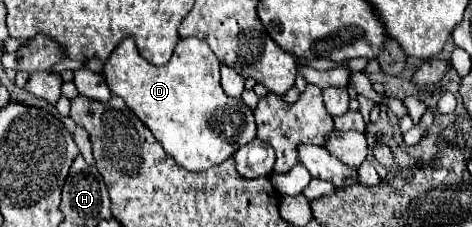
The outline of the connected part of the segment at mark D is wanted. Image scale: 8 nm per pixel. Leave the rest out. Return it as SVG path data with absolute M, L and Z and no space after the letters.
M126 37L106 59L102 77L110 93L122 97L124 103L132 109L132 113L154 133L156 141L168 151L168 155L172 155L188 171L206 171L222 163L224 159L232 157L238 147L256 139L256 123L252 111L244 107L242 99L232 99L222 91L220 63L212 53L212 49L196 37L180 39L172 59L168 61L168 65L162 67L150 65L144 57L140 57L136 43Z

